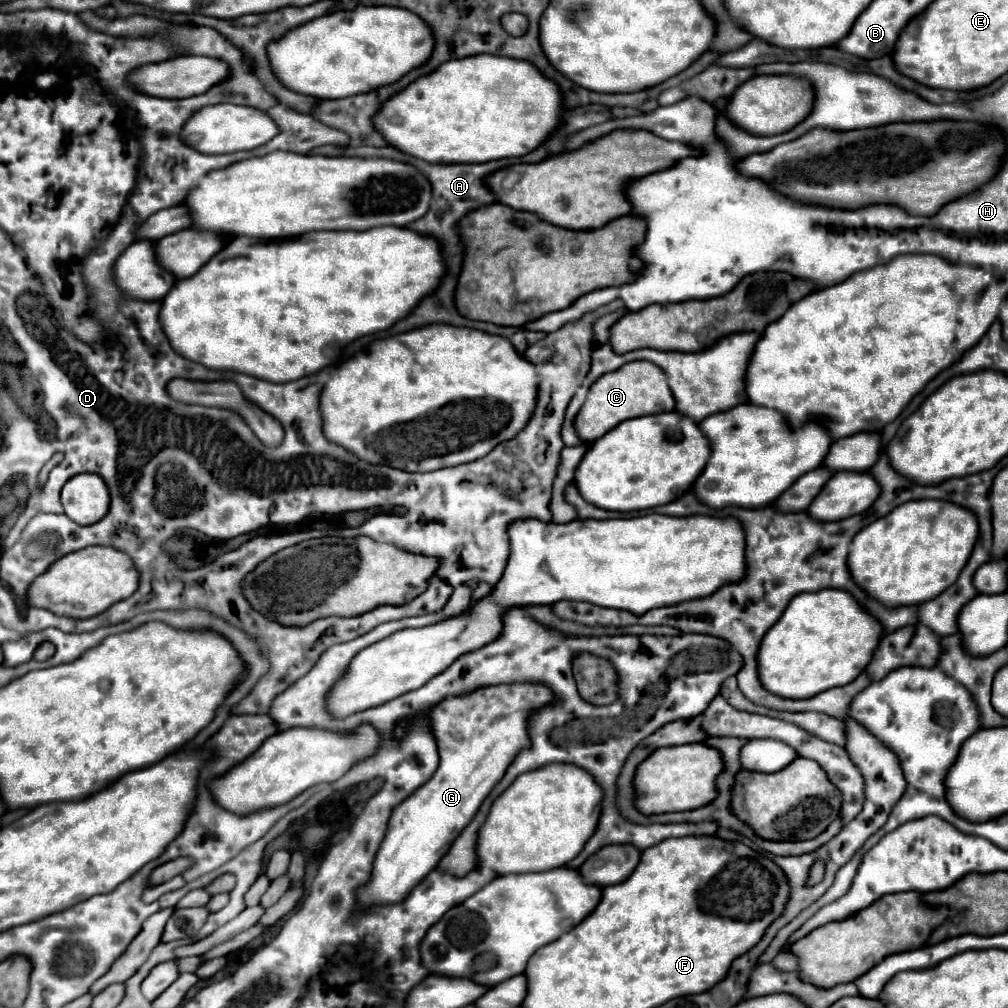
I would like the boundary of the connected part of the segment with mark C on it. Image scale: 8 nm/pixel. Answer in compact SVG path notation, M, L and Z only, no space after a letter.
M632 361L624 365L620 371L612 371L602 375L588 393L584 407L576 417L576 431L582 441L594 443L618 423L634 417L644 417L652 413L674 411L672 407L672 391L668 387L664 371L650 361Z

